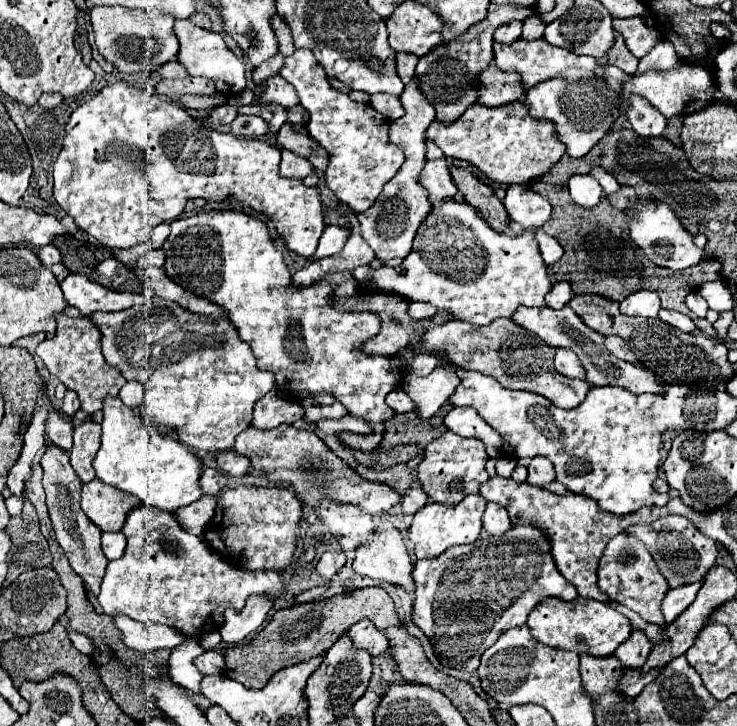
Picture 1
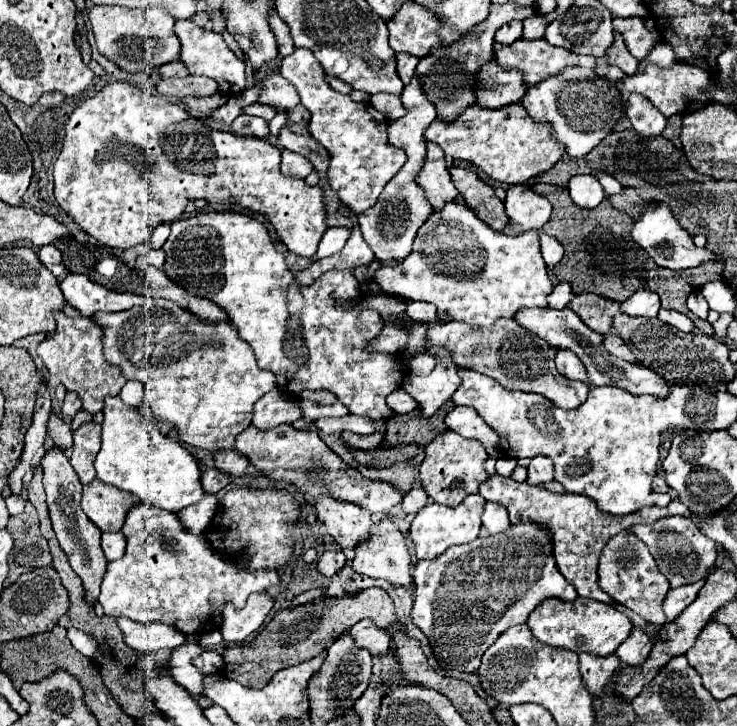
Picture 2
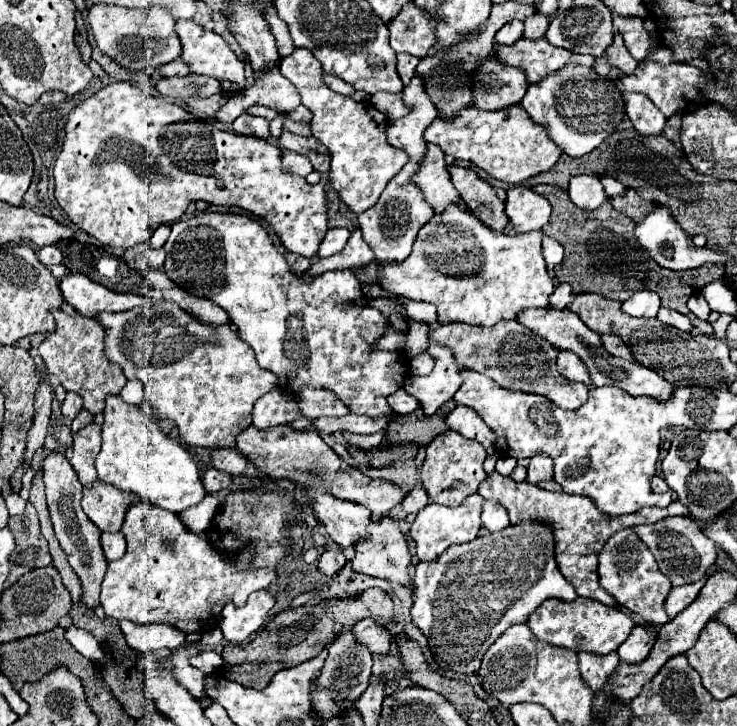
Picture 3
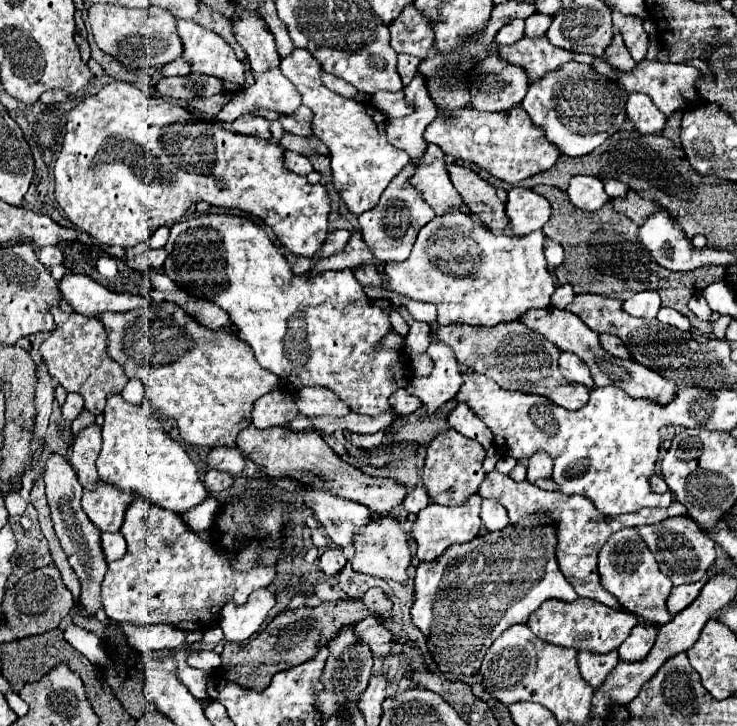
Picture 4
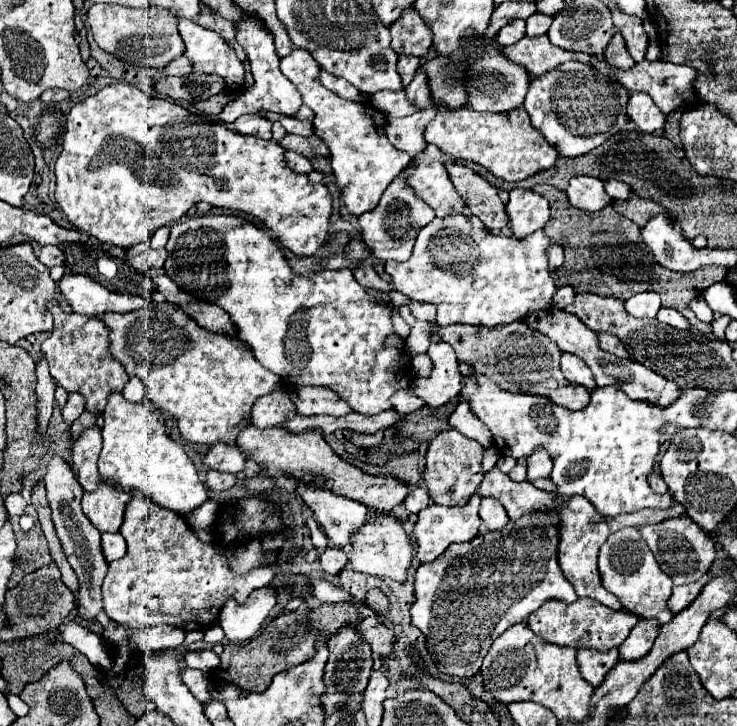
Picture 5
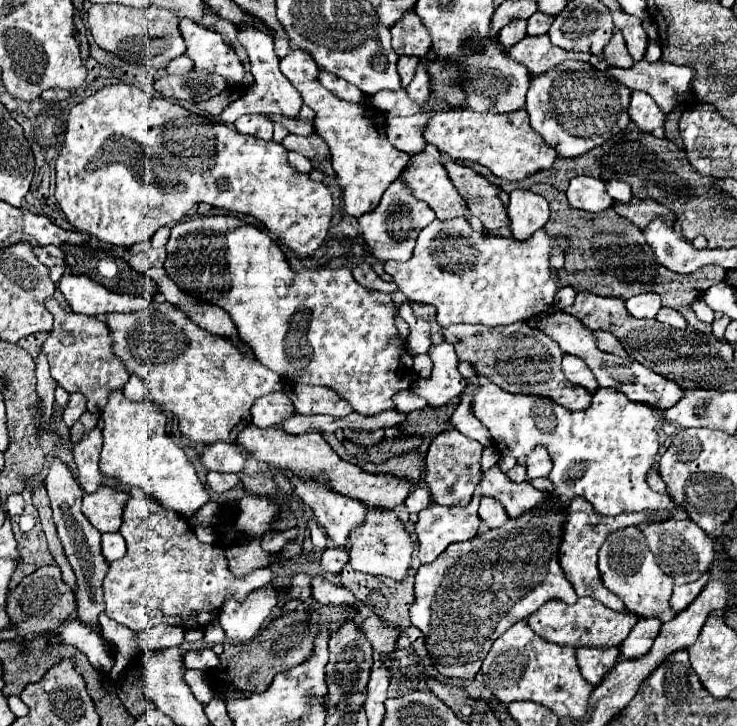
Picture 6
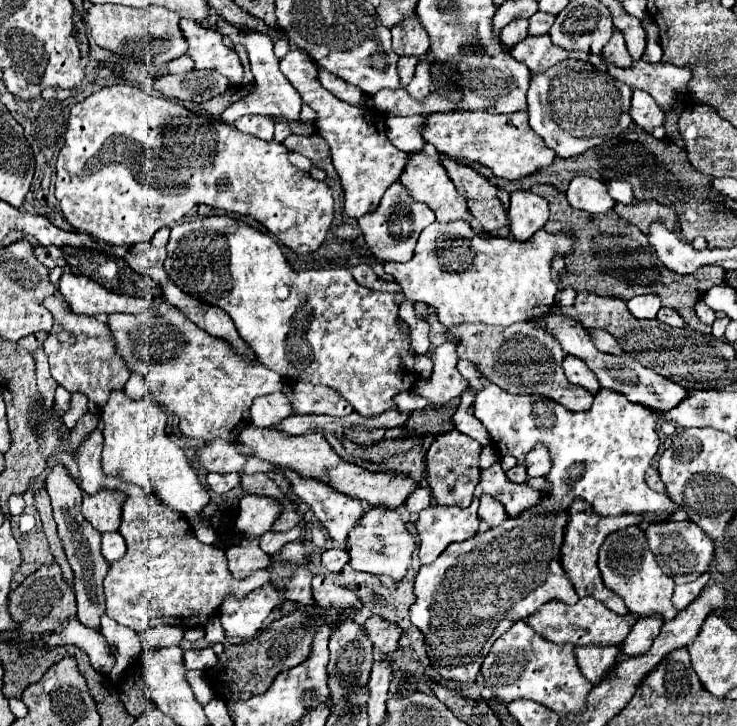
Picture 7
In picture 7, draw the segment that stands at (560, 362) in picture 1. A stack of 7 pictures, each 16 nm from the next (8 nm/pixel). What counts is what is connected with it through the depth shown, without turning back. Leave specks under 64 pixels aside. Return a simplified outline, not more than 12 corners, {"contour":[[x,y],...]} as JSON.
{"contour":[[566,356],[564,372],[572,384],[600,392],[596,374],[576,356]]}

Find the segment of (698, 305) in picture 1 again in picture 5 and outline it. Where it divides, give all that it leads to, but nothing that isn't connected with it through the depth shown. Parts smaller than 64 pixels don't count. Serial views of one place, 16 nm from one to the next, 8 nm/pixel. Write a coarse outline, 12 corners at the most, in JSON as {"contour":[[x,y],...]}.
{"contour":[[702,296],[690,302],[702,322],[712,322],[714,312]]}

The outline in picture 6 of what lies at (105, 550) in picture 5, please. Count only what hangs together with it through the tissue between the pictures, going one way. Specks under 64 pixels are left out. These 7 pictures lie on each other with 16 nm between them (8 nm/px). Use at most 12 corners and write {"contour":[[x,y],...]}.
{"contour":[[120,532],[102,534],[102,554],[108,562],[126,554]]}

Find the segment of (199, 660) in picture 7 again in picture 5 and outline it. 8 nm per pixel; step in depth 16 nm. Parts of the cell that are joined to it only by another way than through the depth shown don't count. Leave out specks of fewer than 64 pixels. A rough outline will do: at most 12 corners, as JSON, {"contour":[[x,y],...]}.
{"contour":[[212,650],[186,654],[186,666],[210,672],[220,664]]}

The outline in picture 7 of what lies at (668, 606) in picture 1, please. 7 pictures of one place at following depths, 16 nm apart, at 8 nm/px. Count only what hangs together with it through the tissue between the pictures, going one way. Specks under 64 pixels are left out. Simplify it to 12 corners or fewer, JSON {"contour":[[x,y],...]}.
{"contour":[[710,574],[676,586],[672,596],[678,610],[686,608],[706,588]]}

